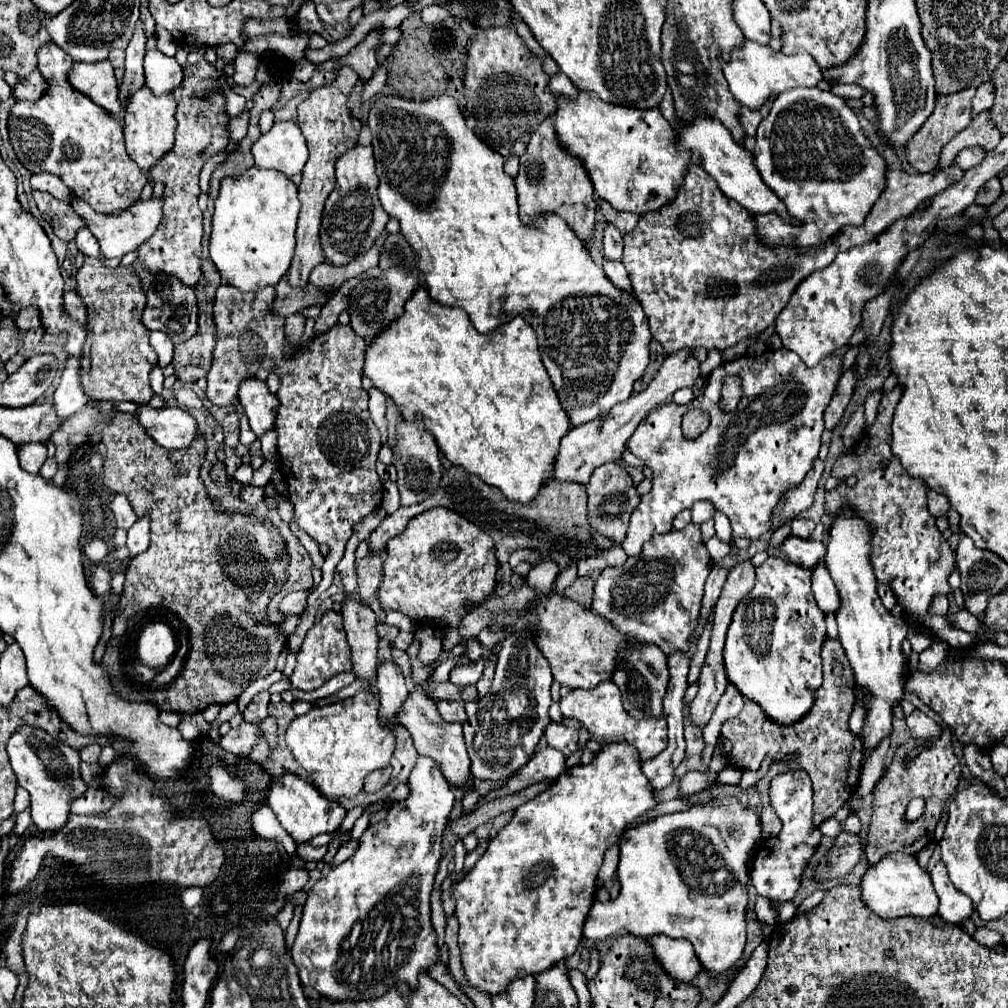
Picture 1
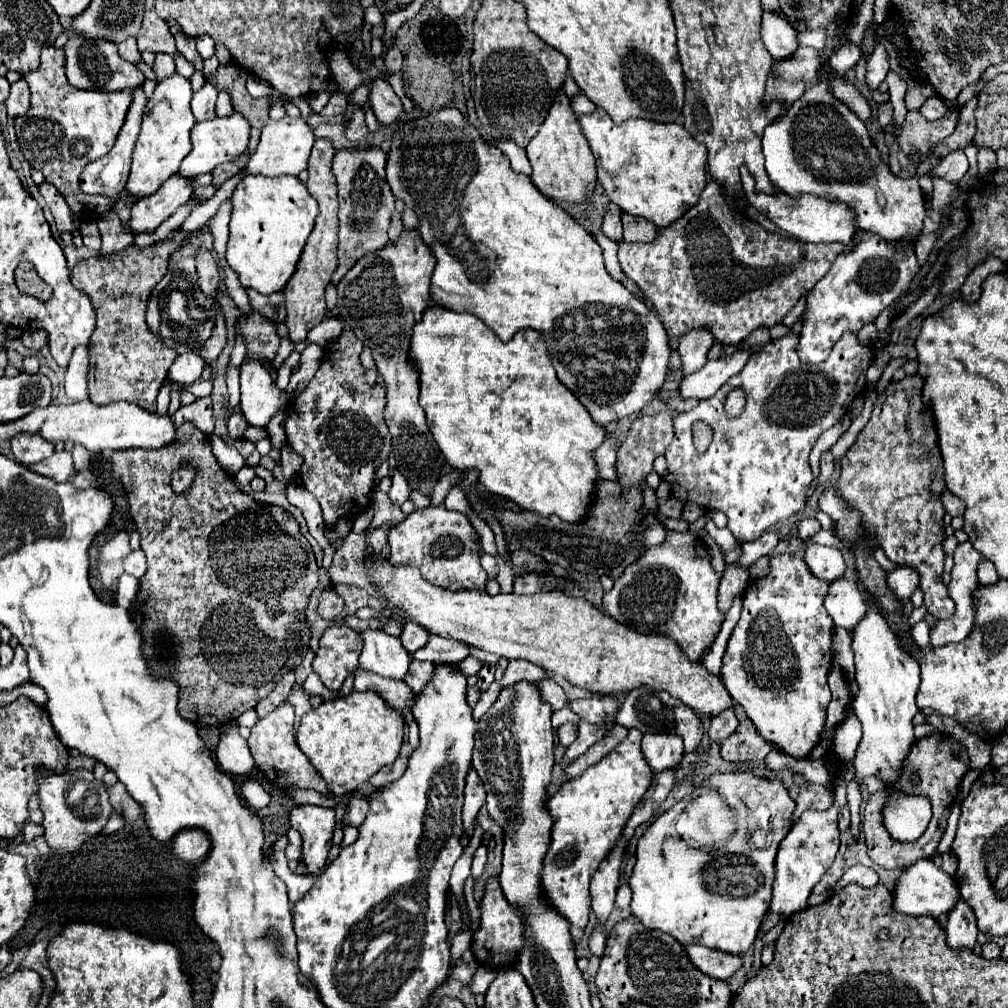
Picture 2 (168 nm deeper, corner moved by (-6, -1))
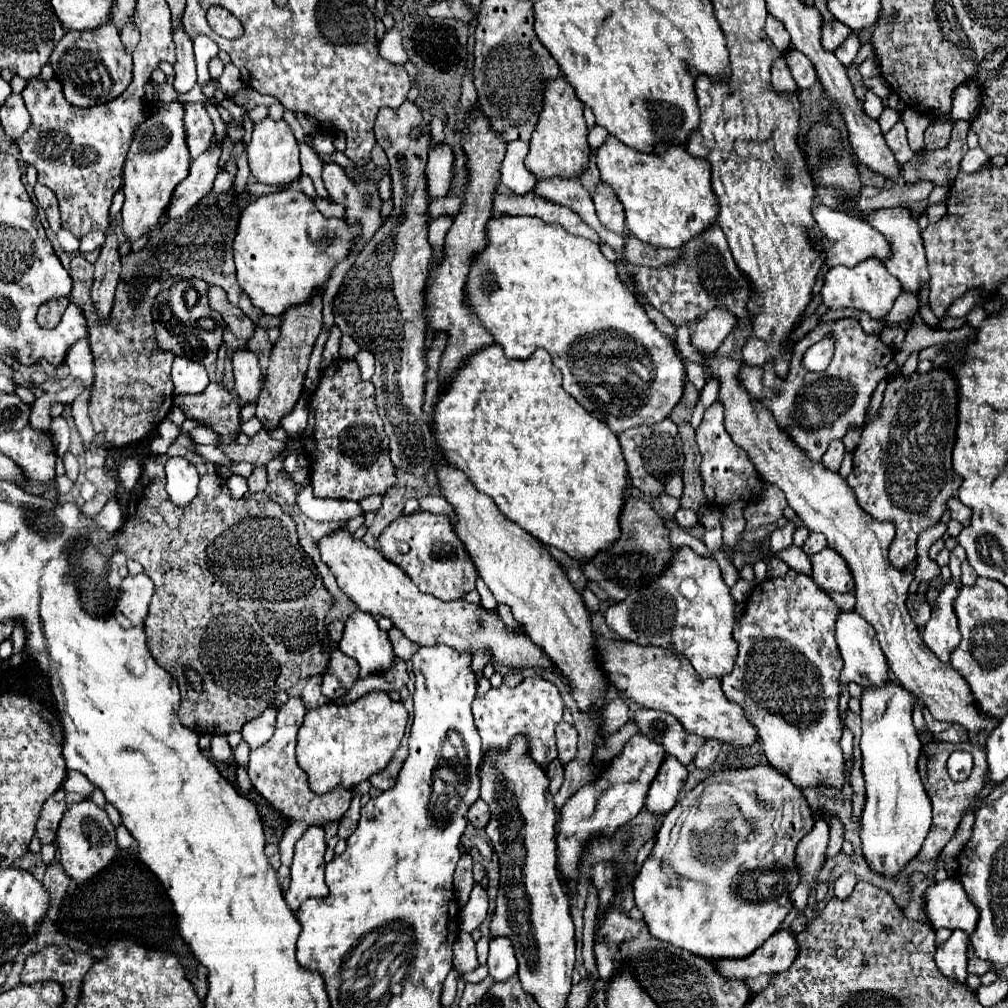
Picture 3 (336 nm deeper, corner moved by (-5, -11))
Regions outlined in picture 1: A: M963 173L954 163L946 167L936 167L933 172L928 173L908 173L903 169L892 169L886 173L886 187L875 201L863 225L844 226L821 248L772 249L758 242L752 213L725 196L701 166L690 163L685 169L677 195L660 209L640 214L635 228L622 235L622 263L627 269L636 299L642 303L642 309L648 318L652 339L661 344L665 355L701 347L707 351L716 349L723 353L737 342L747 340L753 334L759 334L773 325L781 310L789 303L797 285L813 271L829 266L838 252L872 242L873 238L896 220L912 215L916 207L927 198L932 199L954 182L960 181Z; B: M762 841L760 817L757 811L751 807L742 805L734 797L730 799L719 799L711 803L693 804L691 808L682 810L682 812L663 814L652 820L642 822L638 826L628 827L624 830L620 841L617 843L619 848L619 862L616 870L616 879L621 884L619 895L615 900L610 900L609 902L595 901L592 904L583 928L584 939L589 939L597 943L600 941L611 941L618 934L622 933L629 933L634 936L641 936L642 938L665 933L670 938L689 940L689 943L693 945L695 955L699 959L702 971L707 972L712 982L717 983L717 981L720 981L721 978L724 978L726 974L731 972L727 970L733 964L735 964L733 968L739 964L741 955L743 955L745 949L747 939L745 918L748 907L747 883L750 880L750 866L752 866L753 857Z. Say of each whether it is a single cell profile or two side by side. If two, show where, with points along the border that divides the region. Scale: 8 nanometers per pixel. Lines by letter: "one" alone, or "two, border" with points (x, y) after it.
A: one
B: one

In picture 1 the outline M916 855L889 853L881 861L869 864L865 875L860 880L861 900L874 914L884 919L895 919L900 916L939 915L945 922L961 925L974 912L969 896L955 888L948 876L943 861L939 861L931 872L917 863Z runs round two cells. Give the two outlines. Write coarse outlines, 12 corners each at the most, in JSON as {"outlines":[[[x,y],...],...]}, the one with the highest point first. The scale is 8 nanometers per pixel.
{"outlines":[[[916,855],[869,864],[861,900],[884,919],[938,915]],[[943,861],[928,873],[939,898],[938,915],[961,925],[974,912],[955,888]]]}

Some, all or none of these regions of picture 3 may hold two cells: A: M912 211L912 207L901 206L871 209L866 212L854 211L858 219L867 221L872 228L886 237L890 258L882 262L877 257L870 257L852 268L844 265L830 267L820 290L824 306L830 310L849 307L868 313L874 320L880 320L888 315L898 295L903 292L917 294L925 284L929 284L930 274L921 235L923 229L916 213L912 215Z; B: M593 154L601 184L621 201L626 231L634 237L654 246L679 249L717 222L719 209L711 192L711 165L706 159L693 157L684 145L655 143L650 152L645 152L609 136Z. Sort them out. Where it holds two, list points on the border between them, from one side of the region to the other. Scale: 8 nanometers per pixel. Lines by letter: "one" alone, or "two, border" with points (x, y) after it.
A: two, border (884, 262), (885, 268), (900, 281), (904, 291)
B: one

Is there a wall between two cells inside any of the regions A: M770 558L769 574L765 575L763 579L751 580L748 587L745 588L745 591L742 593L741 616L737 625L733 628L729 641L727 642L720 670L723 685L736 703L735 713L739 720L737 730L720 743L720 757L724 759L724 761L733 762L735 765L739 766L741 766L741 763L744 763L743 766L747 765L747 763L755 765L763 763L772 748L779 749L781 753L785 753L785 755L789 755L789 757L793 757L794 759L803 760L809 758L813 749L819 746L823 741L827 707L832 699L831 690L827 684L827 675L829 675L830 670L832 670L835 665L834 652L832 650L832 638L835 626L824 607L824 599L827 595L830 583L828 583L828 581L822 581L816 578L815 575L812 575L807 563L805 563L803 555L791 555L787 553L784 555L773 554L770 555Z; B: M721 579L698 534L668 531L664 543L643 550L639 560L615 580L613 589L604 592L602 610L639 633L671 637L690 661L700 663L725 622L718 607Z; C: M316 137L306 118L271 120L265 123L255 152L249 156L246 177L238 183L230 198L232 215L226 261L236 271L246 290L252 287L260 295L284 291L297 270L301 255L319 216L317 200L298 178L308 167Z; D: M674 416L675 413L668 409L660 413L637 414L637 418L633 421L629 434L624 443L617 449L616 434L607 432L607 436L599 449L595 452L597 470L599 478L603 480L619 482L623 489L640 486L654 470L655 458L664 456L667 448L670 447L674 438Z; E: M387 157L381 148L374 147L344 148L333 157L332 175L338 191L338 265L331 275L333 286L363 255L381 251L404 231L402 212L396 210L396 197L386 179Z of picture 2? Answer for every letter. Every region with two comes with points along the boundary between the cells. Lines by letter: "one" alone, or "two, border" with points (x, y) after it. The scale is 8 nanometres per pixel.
A: two, border (736, 704), (744, 710), (744, 713), (758, 732), (773, 747)
B: one
C: two, border (247, 174), (254, 173), (264, 176), (291, 174), (297, 176)
D: two, border (618, 449), (615, 453), (617, 479)
E: two, border (396, 210), (389, 220), (387, 229), (389, 241)

